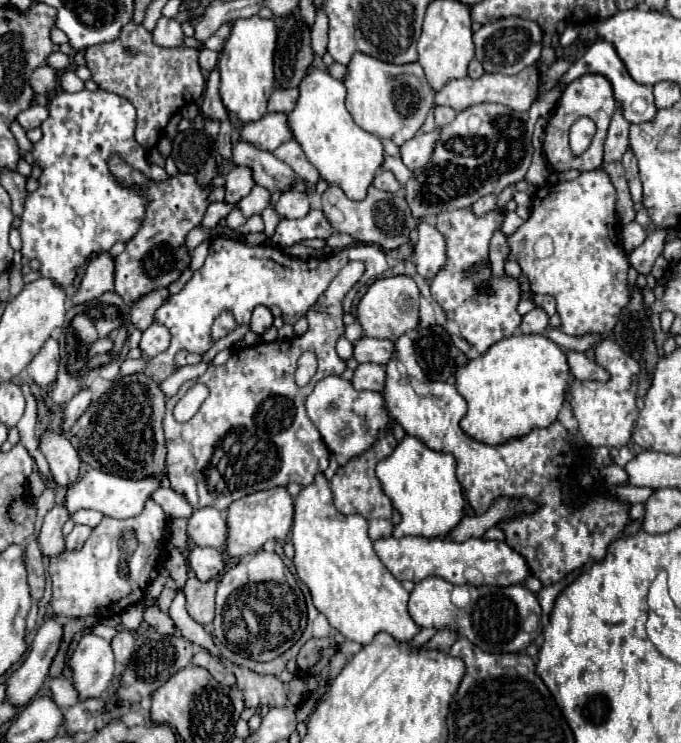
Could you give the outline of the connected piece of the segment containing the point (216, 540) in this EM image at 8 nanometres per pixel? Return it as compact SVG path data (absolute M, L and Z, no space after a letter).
M212 506L194 510L188 520L188 536L196 546L210 546L222 550L228 540L228 526L224 514Z

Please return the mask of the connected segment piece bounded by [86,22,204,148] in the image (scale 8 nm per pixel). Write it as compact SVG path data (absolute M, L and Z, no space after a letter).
M128 22L114 42L92 46L86 50L86 64L92 80L100 90L118 94L136 108L138 126L136 142L144 148L156 146L172 114L182 110L188 102L196 102L204 92L204 76L198 66L198 50L180 46L174 50L160 48L152 40L152 32L144 26Z

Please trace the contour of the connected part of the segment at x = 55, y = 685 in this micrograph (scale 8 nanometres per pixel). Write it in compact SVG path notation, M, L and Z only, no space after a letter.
M52 678L50 690L52 690L54 702L58 702L60 708L70 708L78 702L78 690L76 690L72 678Z

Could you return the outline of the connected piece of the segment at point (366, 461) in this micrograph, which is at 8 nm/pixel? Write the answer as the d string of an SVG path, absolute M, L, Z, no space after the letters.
M384 430L378 438L378 442L368 450L364 452L362 456L354 458L352 462L348 462L346 466L340 466L334 474L334 478L330 480L330 488L332 488L332 496L334 496L334 506L340 514L348 516L348 514L360 514L366 518L368 522L368 536L372 540L378 540L378 538L386 538L386 536L392 536L392 522L390 522L390 516L392 516L392 502L390 498L382 492L382 486L374 474L374 468L380 460L386 460L394 448L398 446L398 442L394 440L392 432L390 430Z

